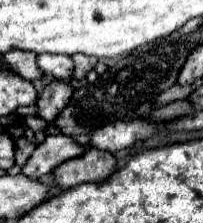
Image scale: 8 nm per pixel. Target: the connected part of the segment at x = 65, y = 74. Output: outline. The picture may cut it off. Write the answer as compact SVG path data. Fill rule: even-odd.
M38 54L36 58L38 68L42 70L42 74L52 76L56 80L70 80L72 78L72 58L70 56L56 56L56 54Z

